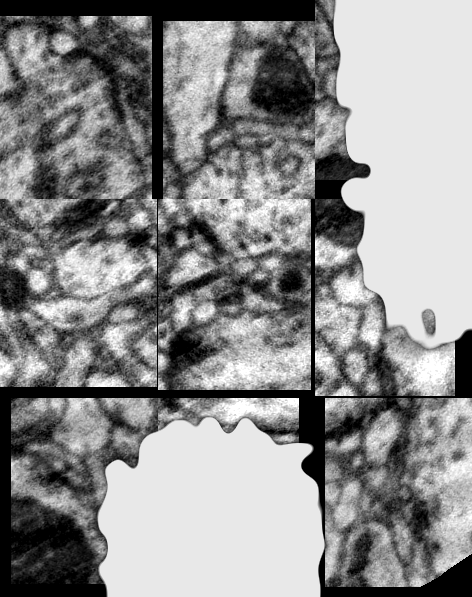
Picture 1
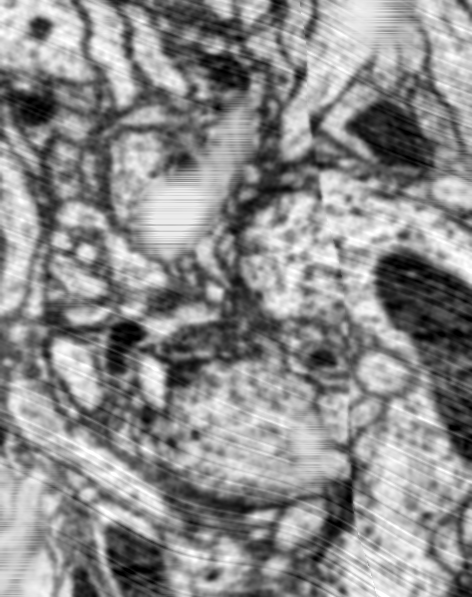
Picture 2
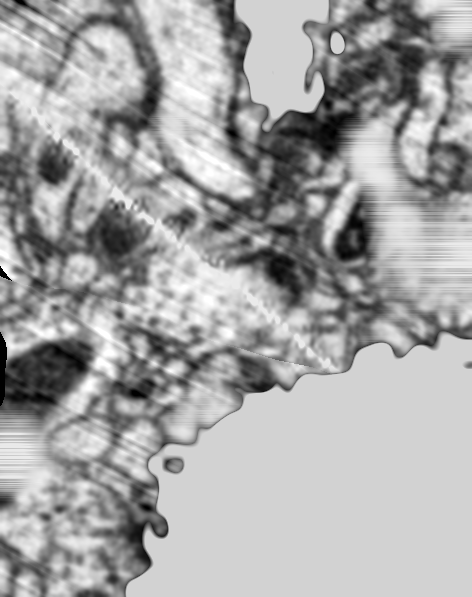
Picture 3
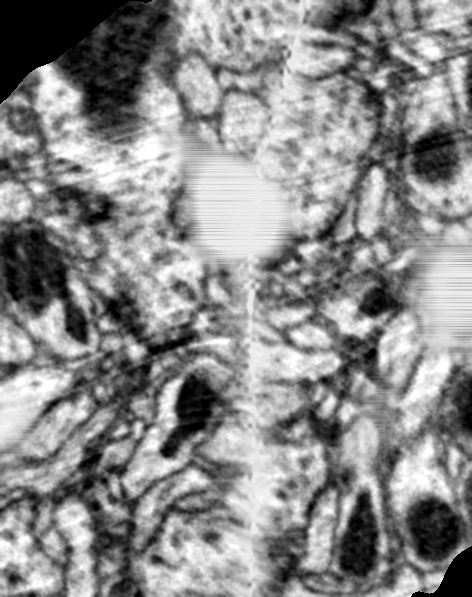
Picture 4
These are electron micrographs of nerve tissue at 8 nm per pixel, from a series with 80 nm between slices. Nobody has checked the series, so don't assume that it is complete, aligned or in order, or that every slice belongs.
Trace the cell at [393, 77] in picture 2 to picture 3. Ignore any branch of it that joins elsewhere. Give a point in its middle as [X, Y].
[147, 162]

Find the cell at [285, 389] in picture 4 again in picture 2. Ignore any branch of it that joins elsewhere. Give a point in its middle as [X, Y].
[138, 189]

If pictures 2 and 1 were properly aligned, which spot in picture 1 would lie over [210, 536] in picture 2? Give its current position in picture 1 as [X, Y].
[332, 468]

